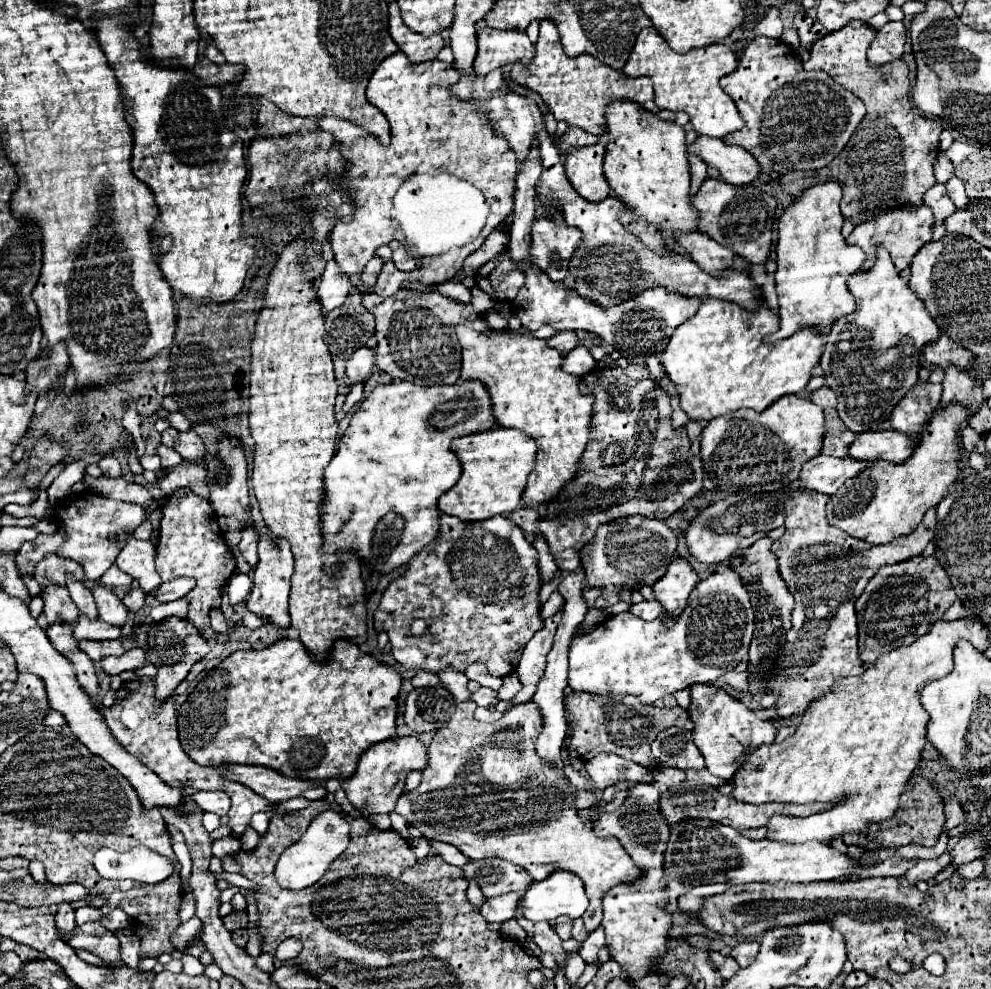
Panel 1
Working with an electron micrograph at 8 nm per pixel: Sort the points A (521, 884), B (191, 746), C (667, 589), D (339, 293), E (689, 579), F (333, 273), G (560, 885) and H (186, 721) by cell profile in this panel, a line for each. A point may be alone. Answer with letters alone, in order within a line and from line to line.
A
B H
C E
D F
G

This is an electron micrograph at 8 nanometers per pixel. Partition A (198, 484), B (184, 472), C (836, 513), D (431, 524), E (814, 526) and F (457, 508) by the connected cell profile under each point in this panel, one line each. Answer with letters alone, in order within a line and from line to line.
A B
C
D
E
F

